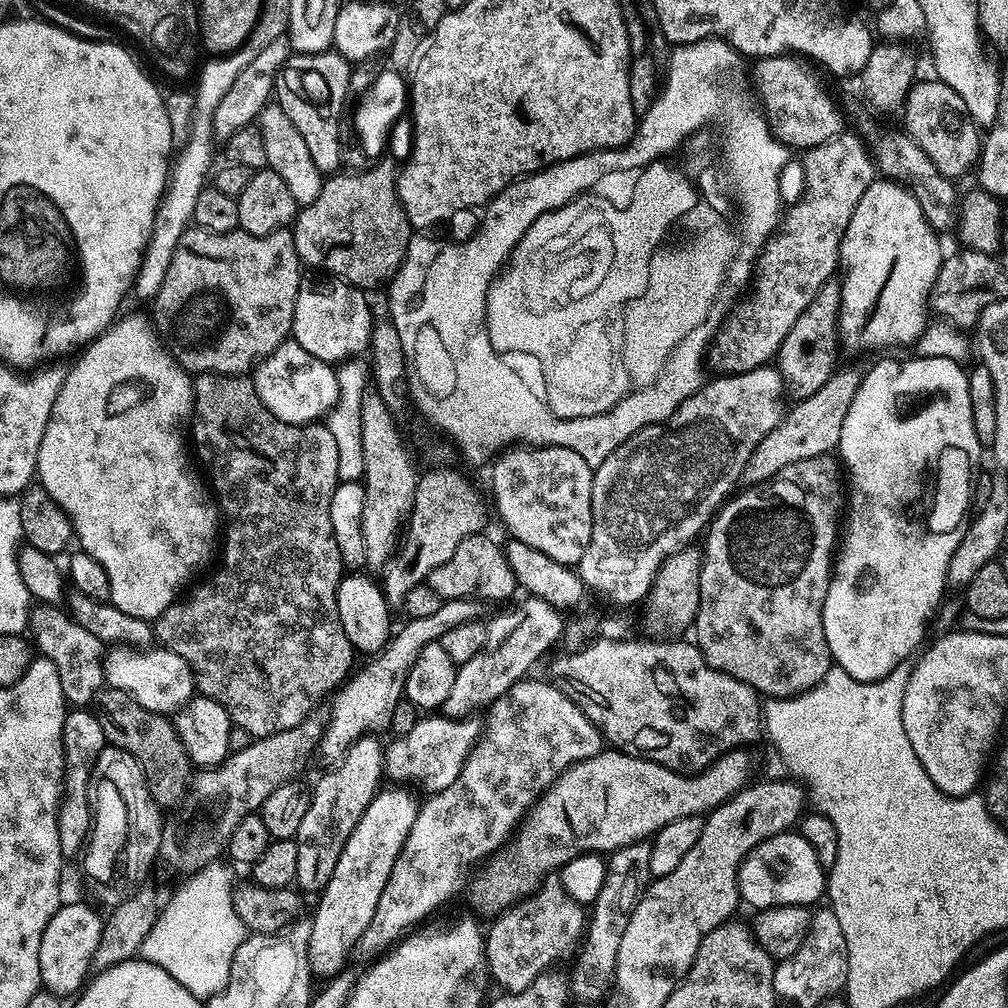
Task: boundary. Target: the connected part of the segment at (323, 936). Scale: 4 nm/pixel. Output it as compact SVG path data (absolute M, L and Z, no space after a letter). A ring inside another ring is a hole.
M404 786L398 787L402 788L381 787L370 806L366 806L362 818L358 818L358 826L354 826L354 834L346 838L342 858L338 858L338 866L334 866L330 882L326 882L319 893L316 913L310 916L312 929L308 947L308 961L317 977L331 977L345 967L348 951L353 951L362 930L366 930L366 926L370 926L370 918L374 918L374 910L378 908L382 890L386 890L390 870L394 870L394 862L398 862L398 854L410 834L410 826L414 826L418 800Z

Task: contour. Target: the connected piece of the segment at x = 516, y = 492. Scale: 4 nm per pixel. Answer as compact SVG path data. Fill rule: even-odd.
M508 446L491 461L492 496L496 499L496 512L509 528L511 539L526 542L542 554L550 554L554 562L569 566L579 565L586 546L592 541L592 473L593 469L574 450L558 446Z

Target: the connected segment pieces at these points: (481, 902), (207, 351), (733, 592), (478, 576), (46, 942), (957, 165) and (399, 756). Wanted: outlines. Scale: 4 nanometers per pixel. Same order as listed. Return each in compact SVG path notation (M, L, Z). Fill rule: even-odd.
M737 746L725 751L717 755L708 767L691 774L675 772L653 760L631 756L619 750L602 750L594 758L573 764L556 779L544 796L533 805L532 811L524 817L514 836L516 853L512 860L493 859L483 865L484 873L472 884L473 900L482 911L499 914L504 909L511 908L517 900L529 895L544 877L563 868L566 862L583 856L585 852L611 854L622 846L648 840L658 830L662 830L662 826L678 822L678 818L703 817L705 814L712 814L715 808L723 809L729 798L738 795L753 779L752 756L743 752L744 750Z
M190 226L182 234L178 246L174 250L174 258L170 258L170 270L166 270L166 278L162 278L162 286L158 286L158 294L152 297L150 307L152 316L150 323L156 330L156 335L162 341L176 363L189 374L201 372L217 372L220 376L242 376L251 373L261 360L274 351L274 349L289 339L294 318L294 302L300 293L302 283L302 265L298 258L298 250L294 246L294 238L291 231L281 230L271 232L265 236L255 236L249 232L207 232L205 228Z
M832 454L806 458L802 462L794 462L790 466L786 466L779 474L771 476L761 484L753 484L743 490L745 492L737 491L712 517L706 529L706 535L703 537L705 540L700 562L700 601L698 602L698 614L694 621L694 629L696 628L694 643L710 667L738 678L738 682L750 686L761 697L801 696L803 692L810 690L818 682L822 682L822 678L834 664L824 633L824 603L828 593L828 582L834 567L834 549L838 544L836 523L839 520L841 523L842 505L846 500L846 484L842 479L842 464Z
M484 535L468 536L458 542L458 550L454 550L452 557L428 575L426 582L434 590L438 590L441 601L466 600L472 597L480 602L508 599L511 601L517 595L515 592L518 592L518 585L514 570L510 570L510 562L506 562L503 547Z
M61 903L54 918L46 922L46 930L42 930L42 946L38 946L41 985L61 998L79 993L93 971L94 949L103 933L104 920L90 905Z
M938 78L932 80L921 79L914 84L910 99L905 101L904 124L907 135L912 137L922 150L926 150L926 158L938 166L938 174L949 178L964 176L980 159L982 143L981 129L970 118L966 110L966 102L950 90L950 86L943 84ZM924 80L924 81L923 81ZM972 164L972 165L971 165Z
M424 714L419 717L416 721L416 725L414 726L414 730L410 730L410 734L406 734L405 736L393 739L391 742L392 745L389 743L387 747L384 749L384 770L385 773L389 777L394 776L396 778L400 778L404 782L404 779L408 778L410 780L424 780L424 788L425 793L431 794L433 792L441 792L442 790L446 790L446 786L450 786L450 782L454 782L454 778L458 778L458 774L462 770L462 766L466 762L466 758L470 754L473 747L475 747L477 740L480 739L482 735L482 720L476 717L476 714L469 714L466 716L462 716L459 718L453 718L451 716L445 716L443 714Z

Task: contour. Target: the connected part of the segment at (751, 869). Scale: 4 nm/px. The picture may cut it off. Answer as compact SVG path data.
M796 830L766 838L766 842L759 844L740 867L740 898L752 910L781 908L787 904L812 906L825 892L826 870L818 862L814 846L810 846L810 842L806 842L806 838L802 838Z

